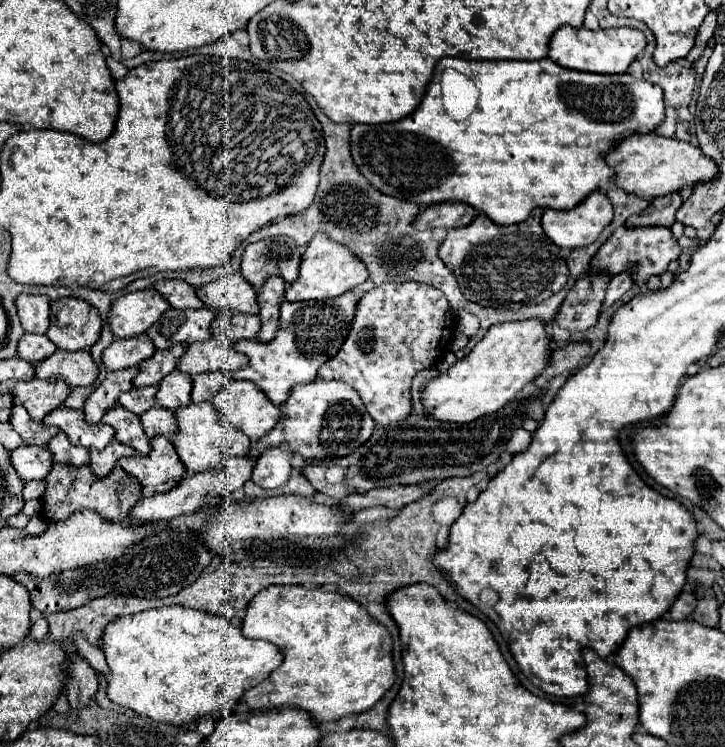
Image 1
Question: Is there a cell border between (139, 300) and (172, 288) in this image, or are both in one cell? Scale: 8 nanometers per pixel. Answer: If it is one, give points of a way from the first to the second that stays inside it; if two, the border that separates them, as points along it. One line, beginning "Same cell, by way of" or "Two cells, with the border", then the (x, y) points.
Two cells, with the border (152, 287), (156, 289), (158, 293), (161, 293), (166, 298), (166, 301), (168, 301), (168, 303), (171, 305), (171, 308)

